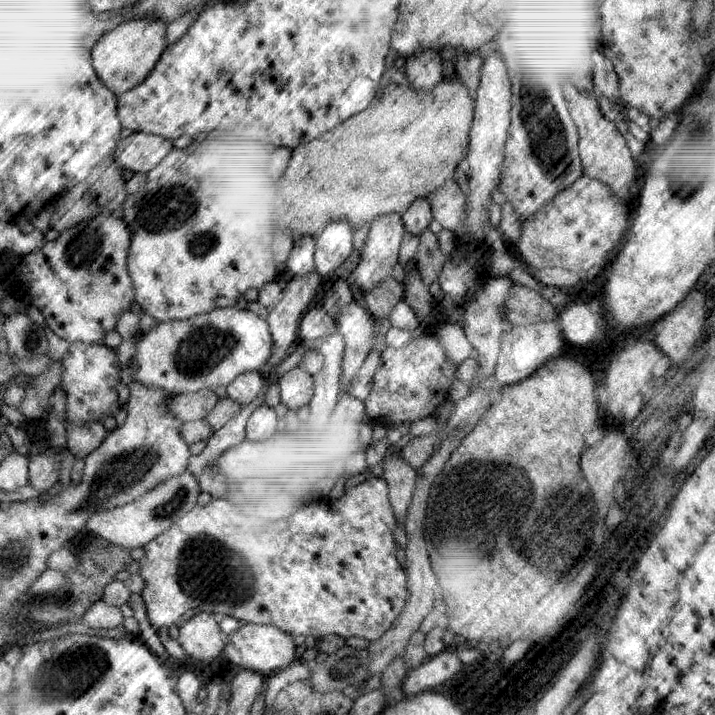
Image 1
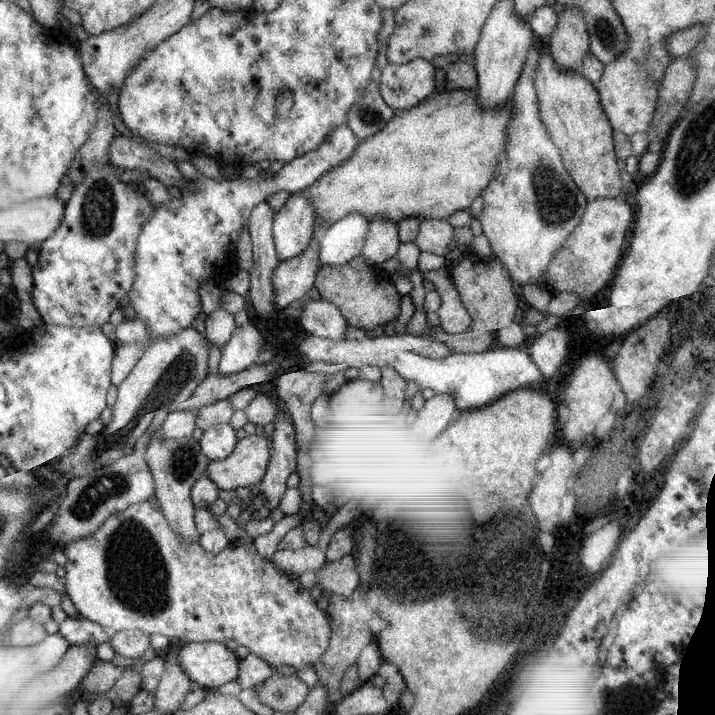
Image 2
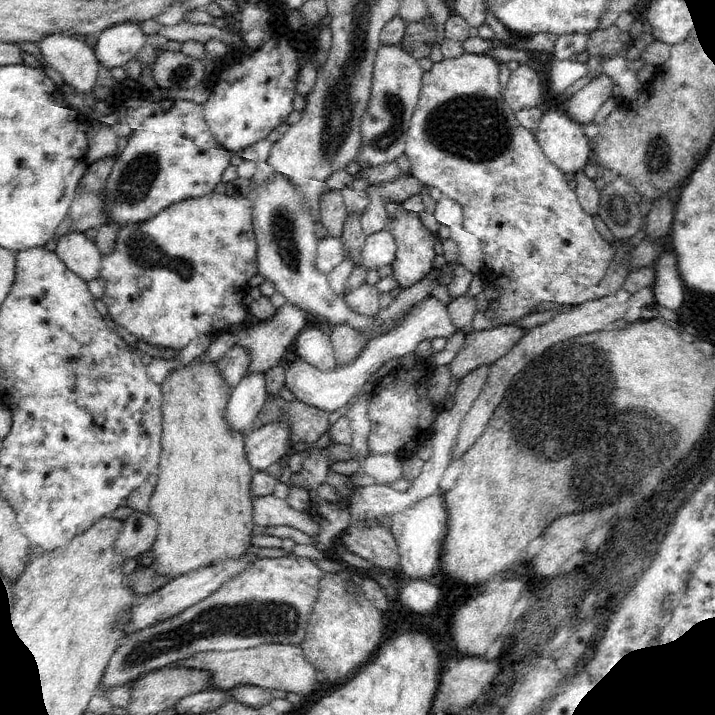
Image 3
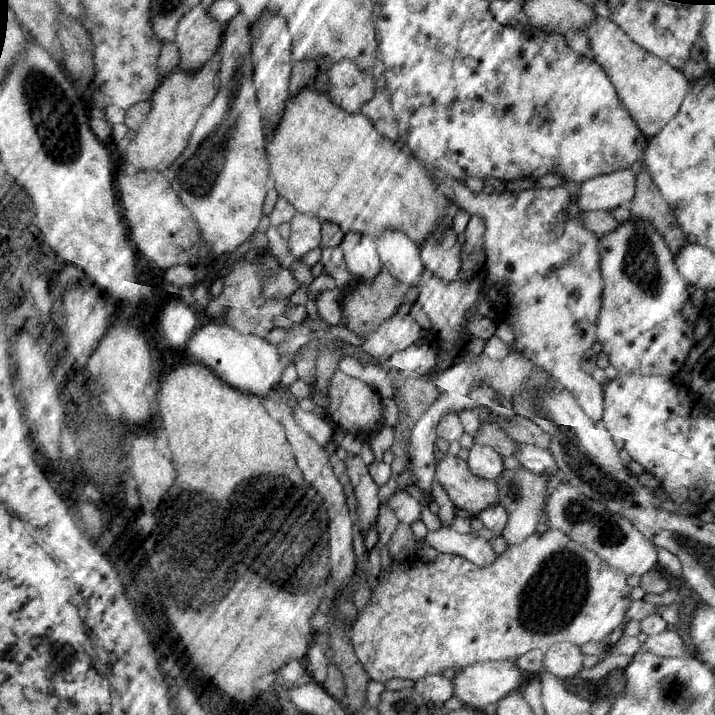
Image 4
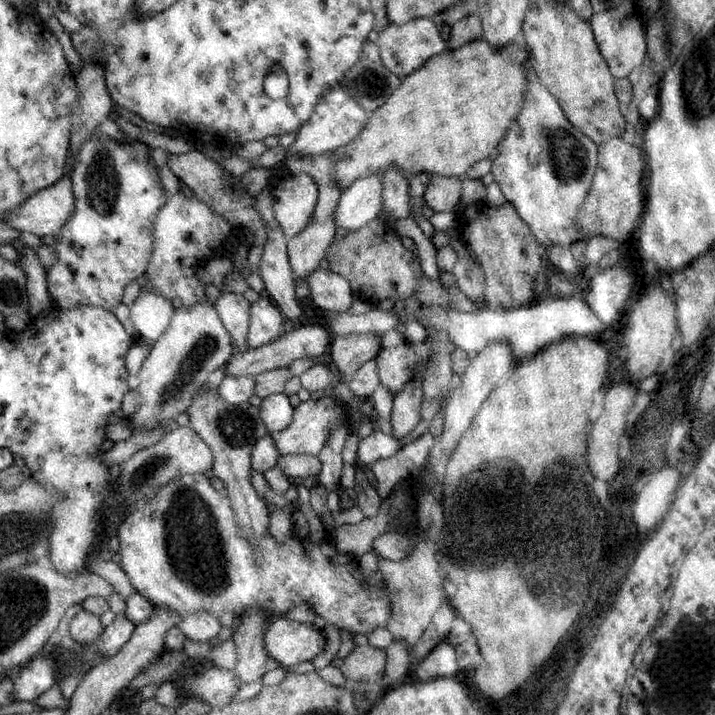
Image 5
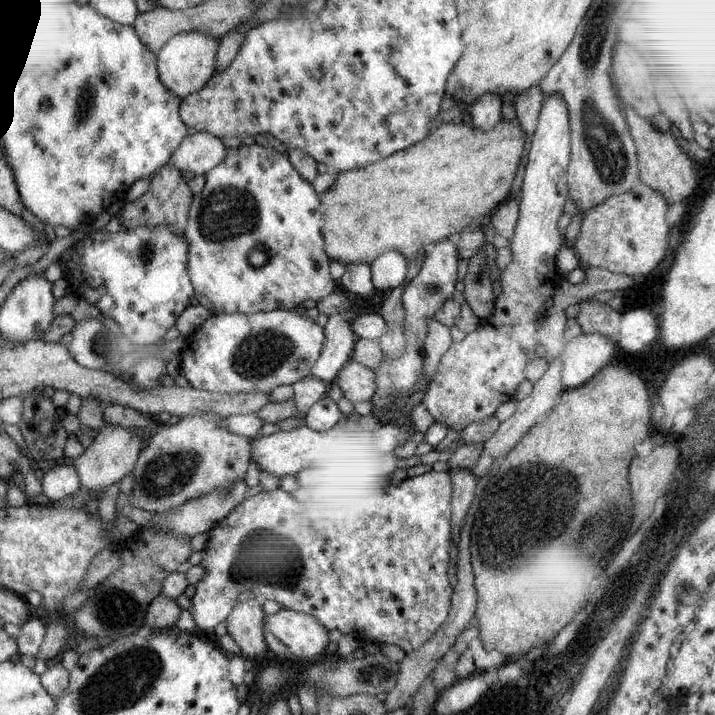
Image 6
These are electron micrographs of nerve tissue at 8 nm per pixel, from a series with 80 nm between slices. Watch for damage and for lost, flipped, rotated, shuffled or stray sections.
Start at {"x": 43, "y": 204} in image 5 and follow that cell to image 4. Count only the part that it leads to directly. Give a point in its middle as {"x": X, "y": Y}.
{"x": 709, "y": 271}

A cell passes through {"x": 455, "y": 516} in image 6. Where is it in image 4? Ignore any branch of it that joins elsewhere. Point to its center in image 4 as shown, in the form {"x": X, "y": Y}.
{"x": 366, "y": 489}

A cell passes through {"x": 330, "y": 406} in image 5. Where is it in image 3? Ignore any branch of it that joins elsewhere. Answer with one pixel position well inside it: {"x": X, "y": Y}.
{"x": 412, "y": 262}

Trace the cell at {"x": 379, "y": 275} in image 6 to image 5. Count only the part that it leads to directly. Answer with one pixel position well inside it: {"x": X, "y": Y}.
{"x": 359, "y": 203}

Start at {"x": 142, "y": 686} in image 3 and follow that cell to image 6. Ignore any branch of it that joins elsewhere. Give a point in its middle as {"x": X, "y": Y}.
{"x": 631, "y": 75}

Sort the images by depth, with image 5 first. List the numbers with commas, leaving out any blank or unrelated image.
5, 2, 4, 3, 1, 6

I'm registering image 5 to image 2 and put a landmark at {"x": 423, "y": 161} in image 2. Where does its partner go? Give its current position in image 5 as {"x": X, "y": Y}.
{"x": 433, "y": 124}

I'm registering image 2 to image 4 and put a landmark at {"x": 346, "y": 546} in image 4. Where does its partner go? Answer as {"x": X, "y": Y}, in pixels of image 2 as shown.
{"x": 352, "y": 549}

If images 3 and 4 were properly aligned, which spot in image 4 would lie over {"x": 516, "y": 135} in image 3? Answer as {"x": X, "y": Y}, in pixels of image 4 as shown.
{"x": 524, "y": 640}

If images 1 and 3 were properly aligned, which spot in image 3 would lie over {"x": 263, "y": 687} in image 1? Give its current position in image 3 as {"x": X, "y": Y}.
{"x": 595, "y": 118}

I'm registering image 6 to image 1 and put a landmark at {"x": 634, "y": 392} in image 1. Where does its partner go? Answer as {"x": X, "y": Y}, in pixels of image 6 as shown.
{"x": 688, "y": 397}

